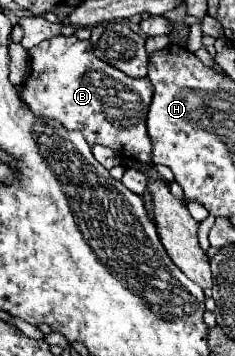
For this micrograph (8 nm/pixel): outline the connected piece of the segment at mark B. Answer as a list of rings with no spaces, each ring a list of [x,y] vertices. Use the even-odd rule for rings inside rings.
[[[59,35],[29,49],[29,75],[23,87],[23,101],[35,117],[55,119],[67,129],[81,131],[91,147],[103,145],[123,159],[151,163],[153,141],[147,133],[147,113],[153,85],[147,77],[131,79],[97,59],[89,41]]]

